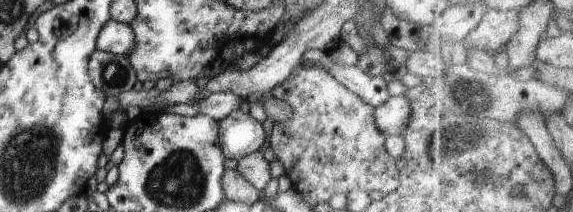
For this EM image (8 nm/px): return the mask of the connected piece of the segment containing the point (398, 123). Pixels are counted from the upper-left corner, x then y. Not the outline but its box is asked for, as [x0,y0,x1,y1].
[374,96,411,137]

